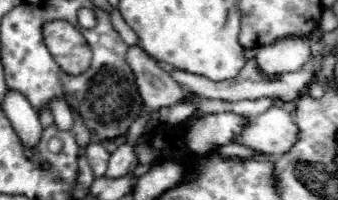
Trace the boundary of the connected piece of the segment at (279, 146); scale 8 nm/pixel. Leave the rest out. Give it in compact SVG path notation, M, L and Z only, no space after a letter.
M269 108L261 116L247 118L247 126L237 142L273 156L281 156L297 142L297 124L291 114L281 108Z

